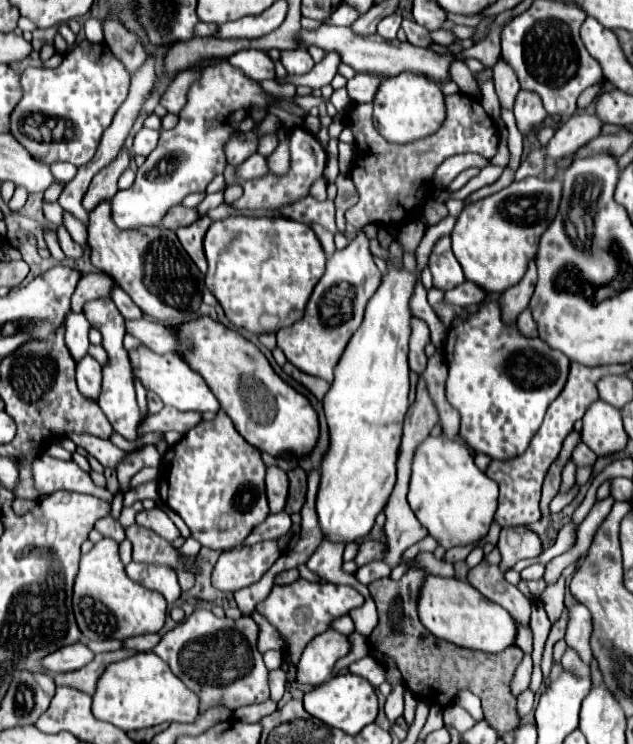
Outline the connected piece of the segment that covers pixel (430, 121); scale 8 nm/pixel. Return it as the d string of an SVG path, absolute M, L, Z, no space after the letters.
M401 72L399 76L383 80L373 98L373 122L387 142L407 144L411 140L425 138L437 132L443 120L445 120L445 102L441 88L433 80L413 72Z

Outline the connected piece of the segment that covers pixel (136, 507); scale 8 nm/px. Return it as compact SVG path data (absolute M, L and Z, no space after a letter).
M137 501L130 507L123 507L119 522L124 528L129 527L131 524L135 523L135 515L137 515L141 510L143 510L142 502Z

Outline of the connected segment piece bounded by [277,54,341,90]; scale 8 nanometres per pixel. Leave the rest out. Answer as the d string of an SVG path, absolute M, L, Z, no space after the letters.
M327 54L321 62L315 64L315 68L303 76L285 76L285 78L277 78L277 82L289 82L295 88L299 86L307 86L311 90L319 90L321 86L329 84L333 80L333 76L337 74L337 66L341 64L339 54Z

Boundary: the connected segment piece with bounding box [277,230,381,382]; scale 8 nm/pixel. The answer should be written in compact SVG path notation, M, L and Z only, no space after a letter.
M361 230L347 248L337 250L327 260L327 270L323 278L317 282L305 314L299 322L295 322L289 328L281 328L277 332L277 346L285 352L287 360L303 370L305 374L319 376L327 382L333 382L333 372L343 356L343 350L355 330L363 322L363 312L367 300L375 294L377 286L381 282L381 272L373 262L371 250L369 250L369 238Z

